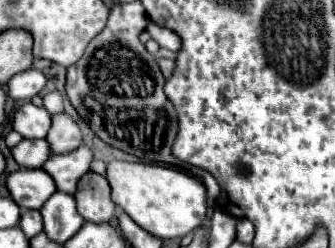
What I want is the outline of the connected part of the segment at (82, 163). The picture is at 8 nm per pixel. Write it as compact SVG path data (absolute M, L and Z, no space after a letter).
M79 147L73 153L63 153L63 155L51 155L43 169L53 177L57 191L63 193L73 193L79 177L89 171L89 163L93 161L93 155L87 147Z

